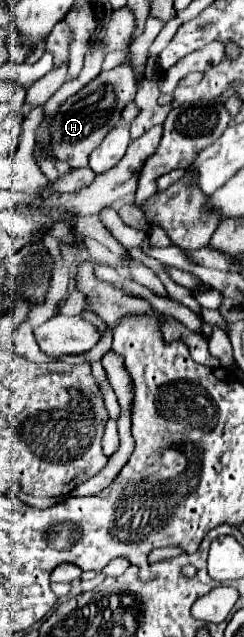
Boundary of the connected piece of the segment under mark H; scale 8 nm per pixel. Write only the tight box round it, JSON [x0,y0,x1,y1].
[33,63,135,169]

